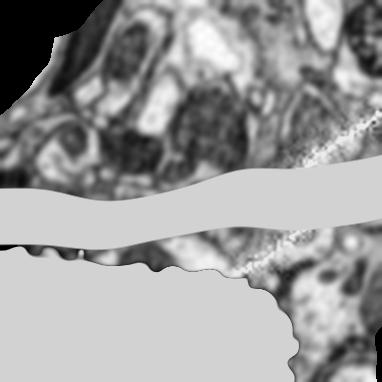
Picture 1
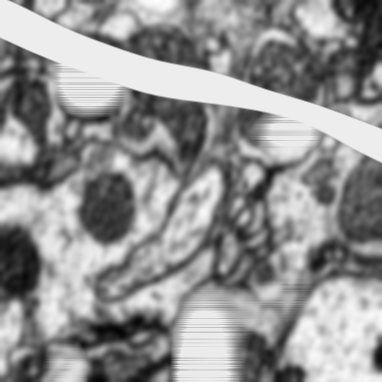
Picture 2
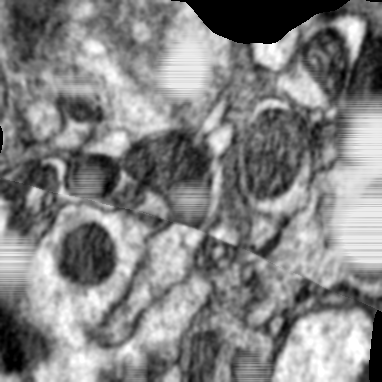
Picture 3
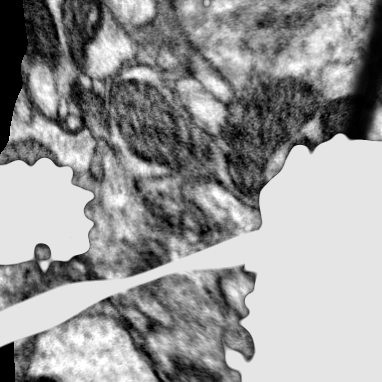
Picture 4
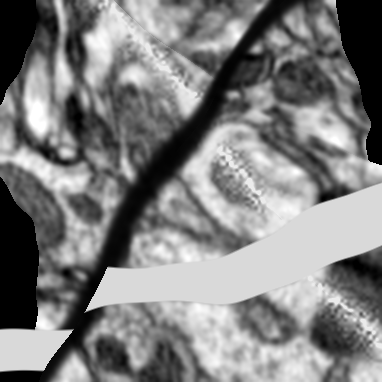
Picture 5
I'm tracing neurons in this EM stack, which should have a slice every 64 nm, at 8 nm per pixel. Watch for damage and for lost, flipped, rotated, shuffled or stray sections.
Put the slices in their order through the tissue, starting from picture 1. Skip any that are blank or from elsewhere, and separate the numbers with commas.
1, 2, 3, 4, 5

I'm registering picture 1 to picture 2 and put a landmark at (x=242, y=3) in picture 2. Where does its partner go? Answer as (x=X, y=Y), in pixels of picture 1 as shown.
(x=286, y=52)

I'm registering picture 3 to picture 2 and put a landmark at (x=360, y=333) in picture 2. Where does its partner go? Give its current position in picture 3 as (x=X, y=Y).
(x=345, y=359)

